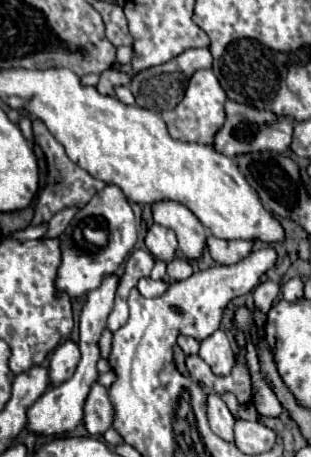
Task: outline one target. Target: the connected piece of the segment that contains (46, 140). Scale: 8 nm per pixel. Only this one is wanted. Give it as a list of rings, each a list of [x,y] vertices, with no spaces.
[[[33,121],[33,133],[35,133],[35,141],[39,143],[39,147],[43,149],[45,157],[47,157],[47,165],[49,165],[49,173],[47,173],[47,187],[41,191],[41,195],[37,197],[37,209],[35,209],[35,217],[33,217],[33,225],[37,223],[45,223],[49,221],[57,211],[65,209],[65,207],[83,207],[99,189],[105,187],[103,181],[91,177],[87,171],[83,171],[77,163],[73,163],[63,145],[51,137],[51,133],[47,131],[47,127],[41,121]]]

